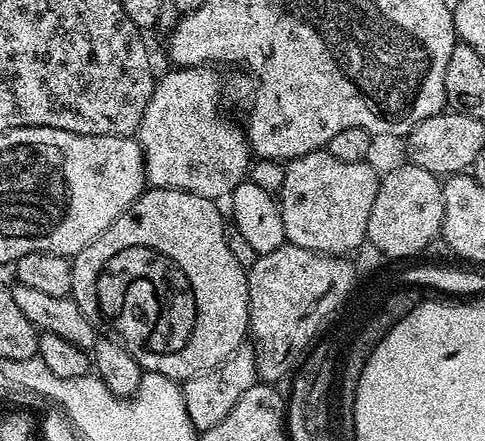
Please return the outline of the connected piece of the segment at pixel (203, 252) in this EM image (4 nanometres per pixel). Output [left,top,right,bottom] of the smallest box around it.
[96,187,249,381]

